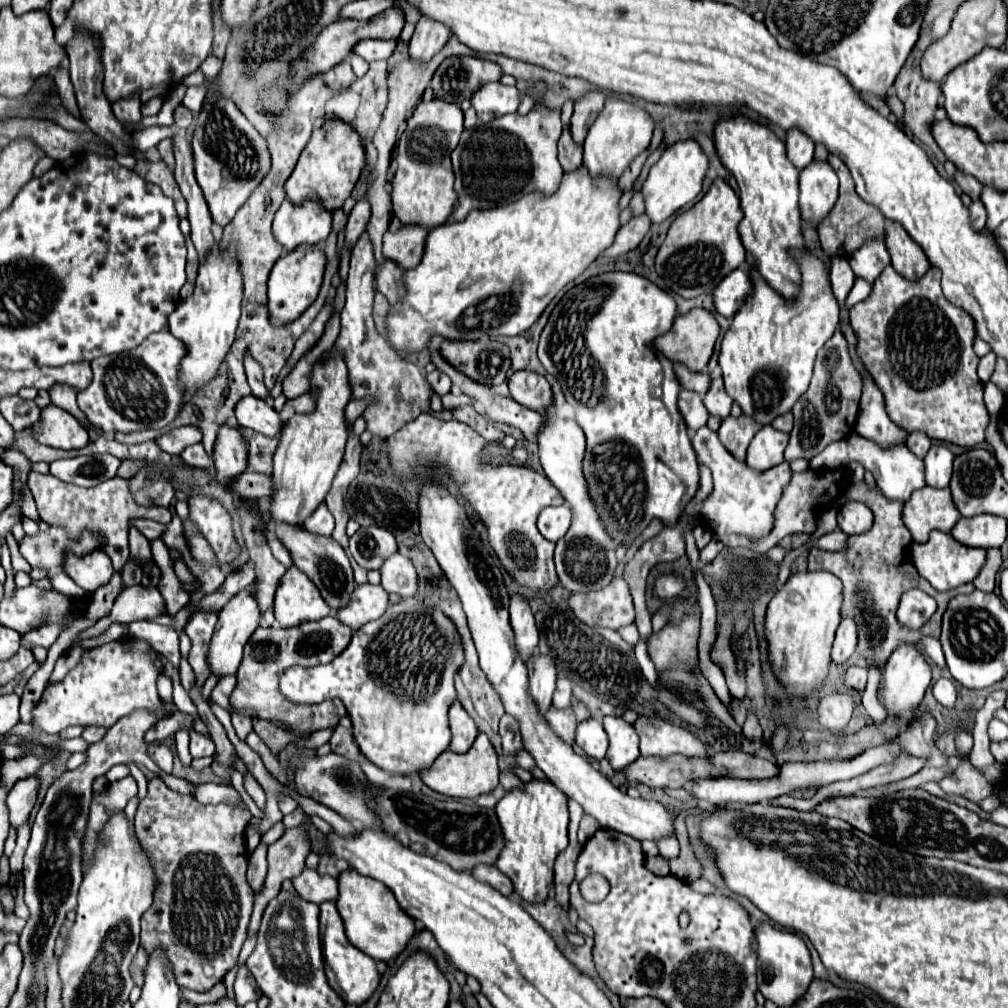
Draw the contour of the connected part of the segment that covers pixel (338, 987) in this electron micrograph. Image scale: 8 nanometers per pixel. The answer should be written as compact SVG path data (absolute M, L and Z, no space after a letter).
M334 902L320 904L320 932L322 932L322 954L324 954L324 968L326 968L328 984L336 992L340 992L346 1004L356 1004L356 1006L364 1004L378 988L380 974L376 970L376 962L370 956L366 956L362 950L354 948L350 940L346 940L344 924L342 924L342 918L338 916Z

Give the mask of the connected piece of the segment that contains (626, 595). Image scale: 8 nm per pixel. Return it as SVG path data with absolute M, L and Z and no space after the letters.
M614 578L606 588L590 594L572 594L570 608L588 626L618 630L634 622L636 612L628 584Z

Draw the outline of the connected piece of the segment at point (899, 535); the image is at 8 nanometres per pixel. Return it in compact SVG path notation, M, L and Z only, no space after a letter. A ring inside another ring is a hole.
M864 480L854 482L854 486L844 494L844 500L864 502L874 512L874 526L860 536L850 536L844 550L828 552L828 550L820 550L820 548L812 548L808 554L808 570L812 570L812 572L826 570L842 580L844 600L842 600L840 612L842 612L842 618L850 616L858 624L856 652L866 662L866 666L874 666L882 672L882 668L888 660L888 654L892 654L900 642L910 642L912 638L922 638L922 636L940 638L942 614L948 606L948 600L958 594L970 594L974 590L974 584L962 584L948 592L938 592L930 584L926 584L926 580L920 578L920 574L916 572L912 558L910 558L912 536L902 522L902 504L894 504L894 502L886 500L886 496L882 496L882 492L878 492L878 488L870 488ZM912 588L924 590L938 602L938 610L934 612L934 616L916 632L902 626L896 618L900 596Z

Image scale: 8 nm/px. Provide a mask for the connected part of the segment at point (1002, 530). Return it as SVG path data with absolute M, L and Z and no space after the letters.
M994 514L960 518L950 532L960 544L974 548L1000 548L1006 540L1006 520Z

